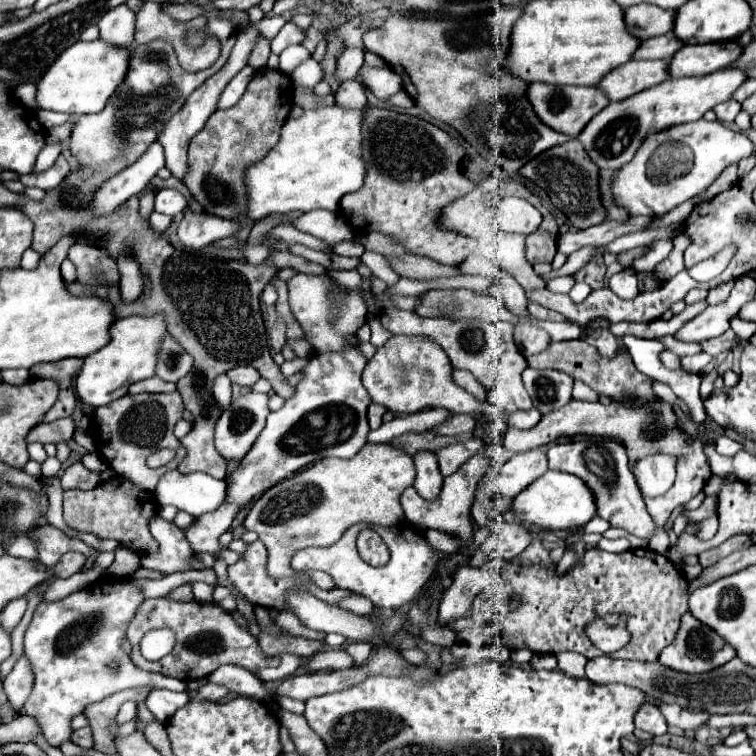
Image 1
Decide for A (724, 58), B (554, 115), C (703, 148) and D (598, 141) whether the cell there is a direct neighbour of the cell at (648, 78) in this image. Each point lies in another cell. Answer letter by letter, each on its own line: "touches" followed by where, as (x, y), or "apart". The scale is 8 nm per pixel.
A: touches (668, 69)
B: touches (603, 92)
C: apart
D: touches (639, 91)

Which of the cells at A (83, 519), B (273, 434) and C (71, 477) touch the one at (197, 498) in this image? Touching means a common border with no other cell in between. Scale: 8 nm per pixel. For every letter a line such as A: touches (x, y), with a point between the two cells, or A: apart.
A: touches (155, 500)
B: touches (219, 505)
C: apart

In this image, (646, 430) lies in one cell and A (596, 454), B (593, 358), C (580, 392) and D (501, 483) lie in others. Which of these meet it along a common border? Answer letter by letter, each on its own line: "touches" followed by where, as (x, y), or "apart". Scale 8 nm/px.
A: touches (611, 438)
B: touches (635, 404)
C: touches (586, 401)
D: touches (528, 450)

